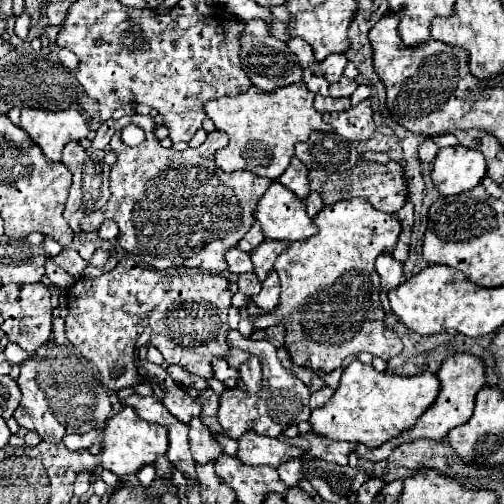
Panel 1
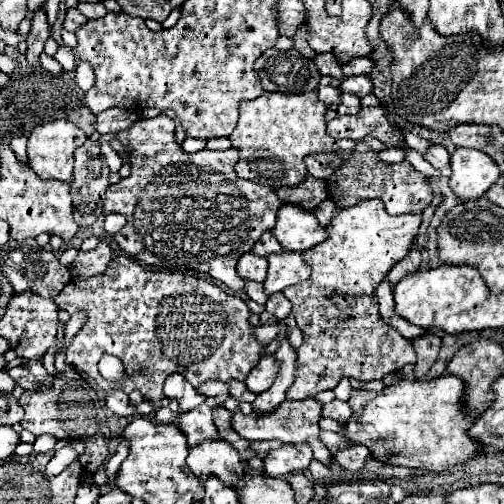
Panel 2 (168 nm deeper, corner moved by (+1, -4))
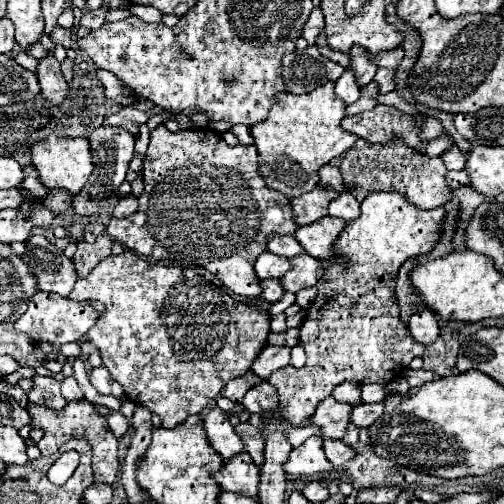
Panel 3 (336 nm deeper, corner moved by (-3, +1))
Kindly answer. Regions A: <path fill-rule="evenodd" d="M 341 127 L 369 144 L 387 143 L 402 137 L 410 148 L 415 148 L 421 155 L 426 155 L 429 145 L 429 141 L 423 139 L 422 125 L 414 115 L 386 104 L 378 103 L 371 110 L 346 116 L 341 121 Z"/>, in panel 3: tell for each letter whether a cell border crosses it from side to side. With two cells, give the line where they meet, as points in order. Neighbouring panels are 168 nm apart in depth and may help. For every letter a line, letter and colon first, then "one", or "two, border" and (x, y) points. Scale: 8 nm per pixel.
A: one

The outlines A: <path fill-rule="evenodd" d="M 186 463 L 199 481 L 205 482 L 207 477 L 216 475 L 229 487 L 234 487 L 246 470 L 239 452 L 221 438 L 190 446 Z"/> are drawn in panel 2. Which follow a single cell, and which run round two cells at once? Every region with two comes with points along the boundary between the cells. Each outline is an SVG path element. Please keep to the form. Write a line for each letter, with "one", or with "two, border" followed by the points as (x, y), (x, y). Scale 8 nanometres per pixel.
A: one

